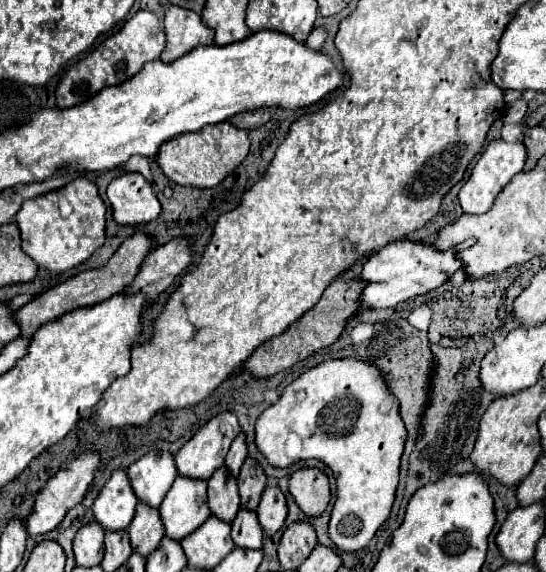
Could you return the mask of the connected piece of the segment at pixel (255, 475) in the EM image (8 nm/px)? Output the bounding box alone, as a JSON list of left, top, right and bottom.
[238,458,266,510]

